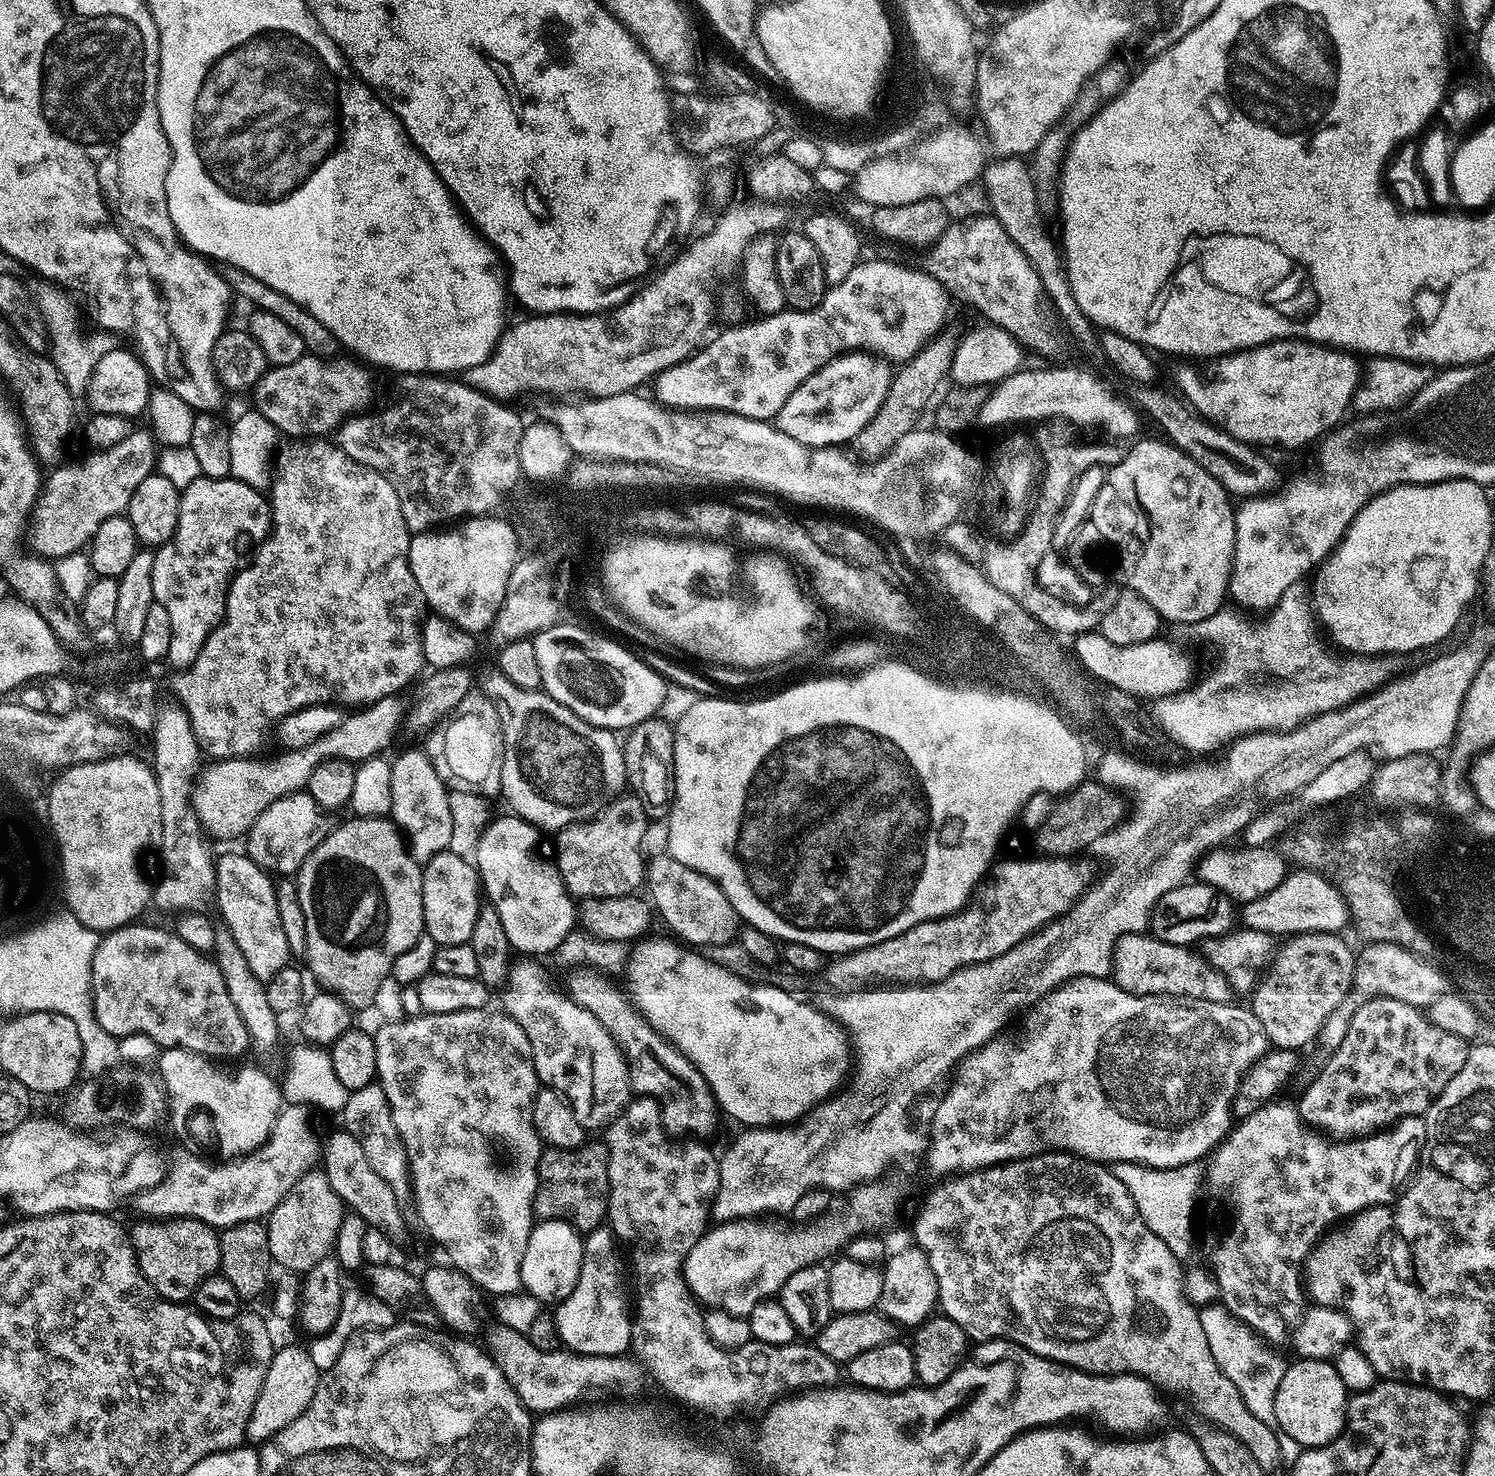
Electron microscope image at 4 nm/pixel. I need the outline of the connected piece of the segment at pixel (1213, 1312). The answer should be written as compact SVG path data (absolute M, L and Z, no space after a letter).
M1223 1305L1203 1306L1198 1310L1202 1332L1214 1360L1230 1382L1237 1386L1242 1400L1254 1418L1274 1428L1277 1415L1274 1411L1274 1398L1277 1396L1278 1385L1287 1368L1287 1361L1270 1352L1265 1343L1247 1325L1236 1325Z

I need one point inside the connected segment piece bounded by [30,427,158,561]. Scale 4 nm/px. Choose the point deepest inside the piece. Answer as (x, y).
(75, 499)

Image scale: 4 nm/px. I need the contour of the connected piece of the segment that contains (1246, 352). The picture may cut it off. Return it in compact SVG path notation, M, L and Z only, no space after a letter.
M1272 340L1257 348L1243 348L1240 352L1209 359L1205 368L1180 368L1176 372L1175 387L1205 420L1211 420L1242 442L1253 446L1277 444L1280 448L1300 448L1311 440L1319 441L1349 415L1348 408L1350 412L1356 389L1362 383L1362 364L1356 360L1359 359L1347 350L1314 344L1311 340Z

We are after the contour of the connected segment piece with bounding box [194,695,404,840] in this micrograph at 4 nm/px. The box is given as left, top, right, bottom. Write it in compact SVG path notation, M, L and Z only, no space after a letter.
M399 695L387 696L386 698L382 698L381 700L375 700L370 705L361 707L359 710L353 711L356 712L353 716L345 715L343 719L341 719L340 724L334 728L334 730L330 730L326 733L322 738L318 740L318 742L310 742L310 746L306 746L305 748L294 748L291 750L286 750L282 752L282 756L276 757L274 760L268 760L266 762L260 761L260 758L233 758L231 760L222 760L217 762L212 762L212 764L203 769L202 775L199 777L198 783L194 789L194 803L196 805L196 812L200 816L200 821L204 823L205 829L213 837L216 836L220 840L232 840L235 836L243 837L245 833L247 833L248 829L251 827L252 823L258 818L260 814L264 810L266 810L275 800L282 799L283 796L290 795L292 792L301 791L307 785L308 779L310 778L310 774L314 771L322 762L326 762L327 760L348 760L351 764L358 765L361 761L366 759L370 759L372 757L379 757L381 754L387 753L386 750L392 744L392 739L396 736L396 731L400 728L400 723L404 720L404 704L400 701L401 697Z

